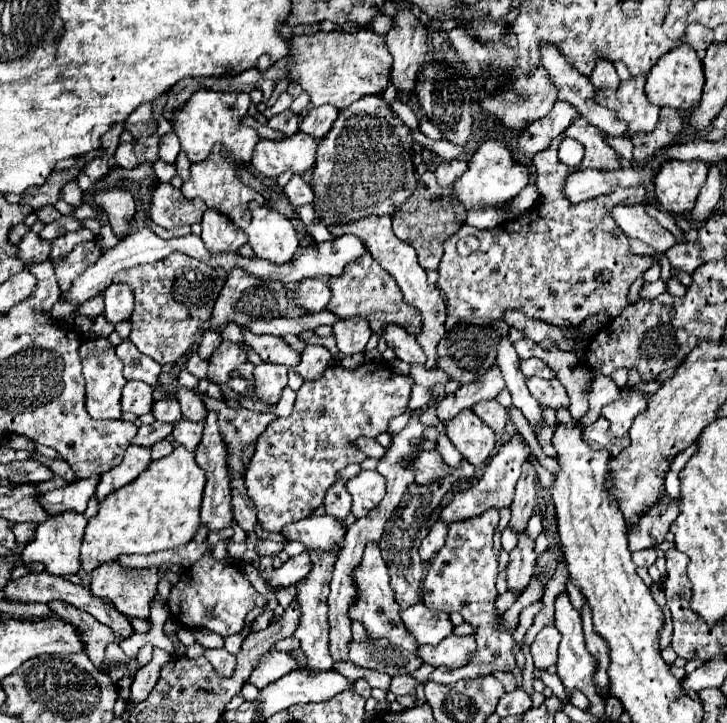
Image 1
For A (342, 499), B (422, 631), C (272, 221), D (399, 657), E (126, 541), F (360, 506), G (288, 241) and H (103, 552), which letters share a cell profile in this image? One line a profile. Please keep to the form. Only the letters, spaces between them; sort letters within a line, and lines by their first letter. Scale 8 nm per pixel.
A
B
C G
D
E H
F

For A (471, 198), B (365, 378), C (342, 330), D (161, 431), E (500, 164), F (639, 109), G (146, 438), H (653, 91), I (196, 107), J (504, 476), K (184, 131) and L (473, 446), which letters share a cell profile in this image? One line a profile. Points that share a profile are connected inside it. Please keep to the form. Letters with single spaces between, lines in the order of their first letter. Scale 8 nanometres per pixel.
A E
B
C
D G
F
H
I K
J
L

